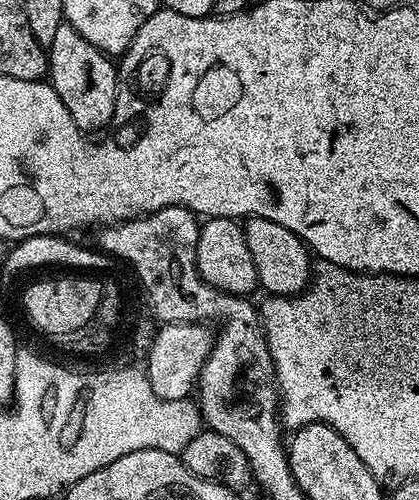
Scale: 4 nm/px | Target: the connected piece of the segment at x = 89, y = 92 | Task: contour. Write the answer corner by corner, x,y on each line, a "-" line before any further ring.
65,21
56,29
56,37
48,49
48,82
83,133
98,131
101,127
106,129
113,124
118,92
115,60
96,49
96,45
84,41
84,37

